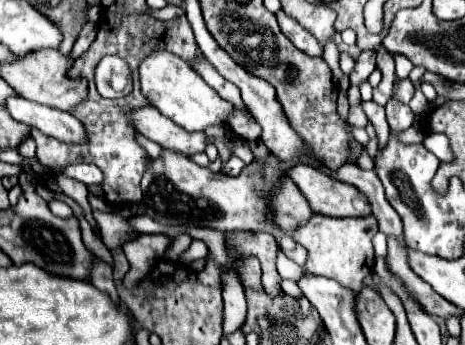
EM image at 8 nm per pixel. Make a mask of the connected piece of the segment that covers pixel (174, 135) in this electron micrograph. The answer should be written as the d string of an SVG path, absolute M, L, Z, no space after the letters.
M151 105L131 109L125 115L137 133L145 135L147 139L159 143L165 149L177 149L179 153L193 157L195 153L205 151L205 147L207 147L205 133L189 133L189 131L177 127L169 117L161 115Z

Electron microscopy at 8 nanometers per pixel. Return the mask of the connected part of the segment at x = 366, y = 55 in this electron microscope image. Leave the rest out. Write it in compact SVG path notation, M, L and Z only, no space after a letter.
M363 51L359 61L355 63L353 73L349 75L351 85L359 87L363 81L367 81L367 77L375 71L375 51Z

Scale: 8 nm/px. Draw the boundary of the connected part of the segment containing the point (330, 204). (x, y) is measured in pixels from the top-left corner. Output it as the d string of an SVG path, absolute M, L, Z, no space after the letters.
M295 165L287 175L299 185L315 213L329 217L367 217L371 213L367 197L349 183L335 181L307 165Z

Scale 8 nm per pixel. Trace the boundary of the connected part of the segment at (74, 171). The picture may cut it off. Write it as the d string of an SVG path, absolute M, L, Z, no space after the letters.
M85 163L69 165L61 173L71 177L71 179L77 179L77 181L81 181L85 185L99 185L103 181L103 173L95 165L85 165Z

